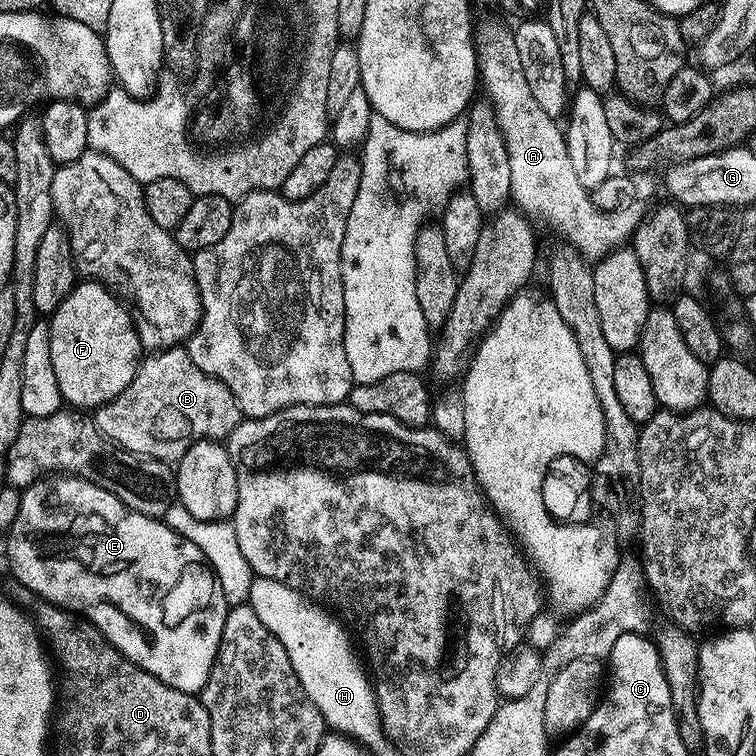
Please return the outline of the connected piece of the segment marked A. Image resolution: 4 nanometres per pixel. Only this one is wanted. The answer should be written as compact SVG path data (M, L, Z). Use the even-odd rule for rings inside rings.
M484 20L474 28L474 64L478 69L478 80L485 92L487 103L491 104L496 115L496 124L500 127L502 138L506 142L506 154L510 158L510 190L511 203L528 217L529 221L541 220L552 232L565 236L570 243L576 244L581 257L595 262L608 255L614 246L631 241L636 228L646 216L637 206L619 208L613 212L603 212L594 206L589 189L578 182L578 174L574 174L574 166L568 157L568 141L563 127L558 125L557 117L546 114L542 106L538 106L538 98L530 90L530 82L526 82L526 70L522 66L522 57L518 55L516 38L511 27L499 24L496 20Z

